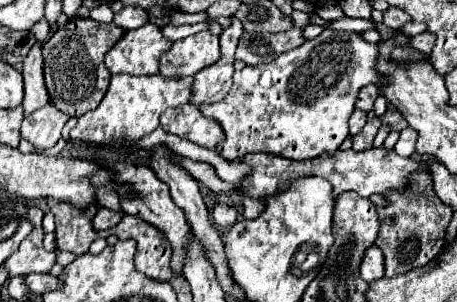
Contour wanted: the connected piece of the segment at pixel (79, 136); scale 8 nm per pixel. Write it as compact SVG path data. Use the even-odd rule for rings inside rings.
M112 75L110 87L102 103L84 115L78 117L76 127L70 131L70 139L86 143L102 143L116 139L140 139L152 133L158 127L158 117L168 107L180 107L190 101L194 77L170 79L162 75L150 77L132 77L132 75Z

